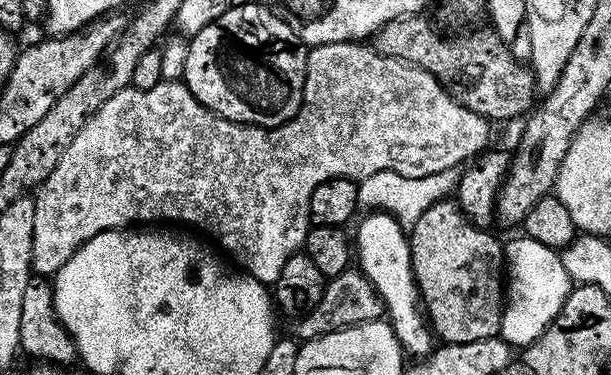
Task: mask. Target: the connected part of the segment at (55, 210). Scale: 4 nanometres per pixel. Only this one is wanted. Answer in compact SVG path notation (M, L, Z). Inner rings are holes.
M332 42L331 44L313 45L306 53L306 77L304 78L304 94L300 110L288 122L284 122L275 128L257 128L251 124L237 124L228 118L220 118L212 110L205 108L188 90L188 86L182 80L161 80L152 90L140 90L136 87L120 90L120 94L112 94L96 114L80 126L80 134L72 138L68 150L56 162L56 170L48 174L48 178L39 184L34 196L34 217L32 218L32 258L30 267L37 275L43 278L53 277L55 272L76 254L76 250L84 242L96 238L96 234L110 232L114 228L125 229L127 226L138 226L141 220L183 220L202 232L207 232L212 239L218 240L218 244L235 260L241 271L247 276L253 276L255 280L272 286L276 278L280 278L280 270L288 258L292 258L305 245L308 231L308 217L306 207L308 198L320 182L324 182L333 176L347 176L349 180L363 181L372 174L381 172L395 172L404 174L408 178L424 178L428 174L440 174L449 168L458 168L474 159L491 143L491 121L486 117L468 110L458 100L450 95L444 87L443 81L437 76L428 74L428 70L417 68L406 60L397 60L391 56L385 56L377 48L366 42Z

